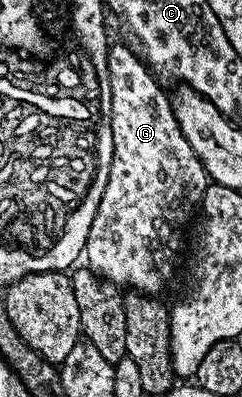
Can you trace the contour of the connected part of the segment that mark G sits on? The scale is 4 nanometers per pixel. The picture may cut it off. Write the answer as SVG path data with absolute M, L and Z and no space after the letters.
M110 44L109 54L107 55L107 75L111 83L111 135L113 136L113 162L111 171L107 179L107 187L103 191L103 199L99 199L99 207L95 211L95 219L91 223L91 231L87 235L87 243L83 254L83 261L88 268L92 269L98 277L109 281L118 287L124 287L126 290L136 291L142 295L157 295L157 292L165 285L165 280L173 273L173 260L177 257L177 248L181 245L181 232L185 229L185 224L189 221L189 216L201 204L201 197L211 182L208 175L205 174L203 163L191 151L191 143L183 135L179 123L173 114L173 103L170 94L161 90L162 82L151 72L148 65L136 52L132 53L125 45Z

